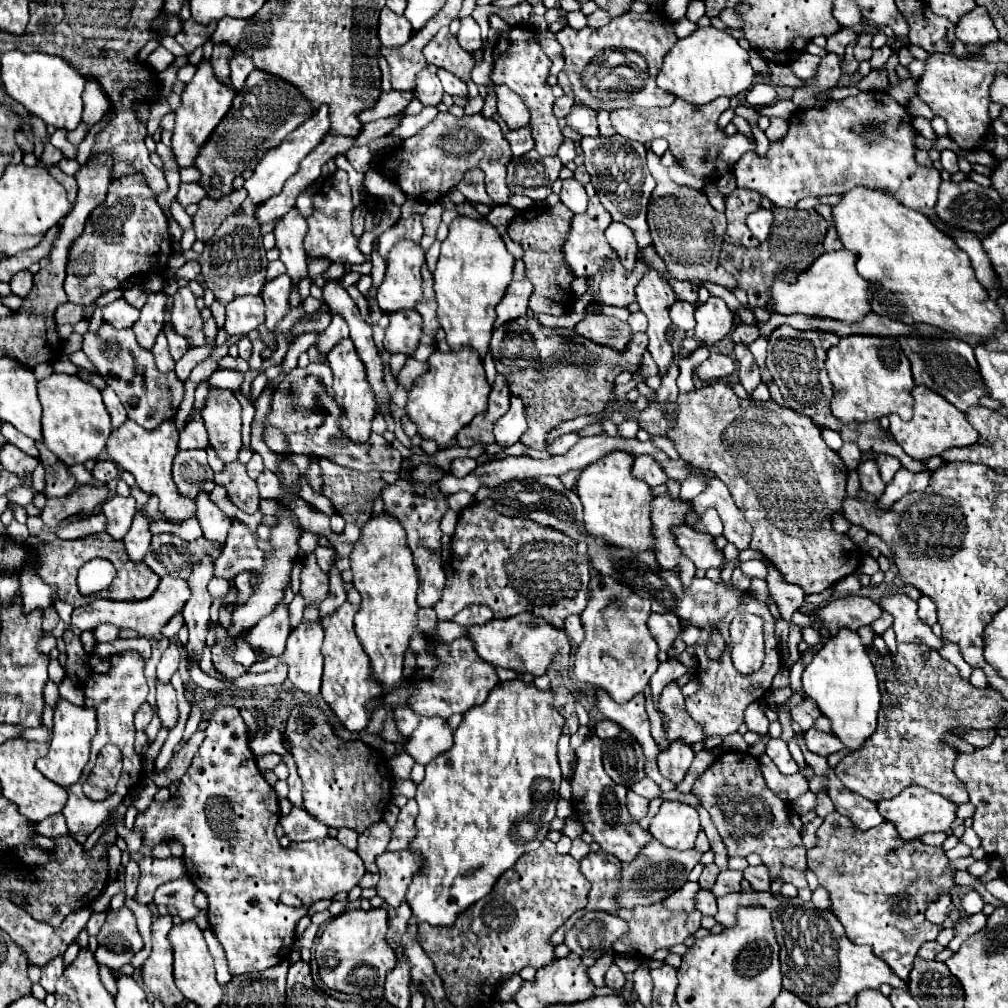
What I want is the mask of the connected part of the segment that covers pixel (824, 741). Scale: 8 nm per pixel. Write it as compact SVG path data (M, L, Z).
M810 729L804 733L804 739L806 739L806 747L816 755L828 757L842 749L842 743L832 733L820 733L816 729Z

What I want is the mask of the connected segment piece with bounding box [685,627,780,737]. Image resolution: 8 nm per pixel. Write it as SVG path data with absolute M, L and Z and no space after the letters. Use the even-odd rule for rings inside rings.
M704 627L700 629L700 637L696 641L695 656L698 659L698 671L696 671L696 679L700 681L700 689L692 696L686 697L685 706L690 717L700 723L700 727L704 727L706 735L720 735L726 737L730 733L736 733L738 727L744 723L744 711L750 703L764 699L764 695L768 695L768 691L772 689L772 679L780 669L780 655L776 649L770 649L768 657L766 657L766 667L752 673L752 675L742 675L734 669L730 657L724 657L720 661L712 661L706 657L706 641L710 635L712 627Z

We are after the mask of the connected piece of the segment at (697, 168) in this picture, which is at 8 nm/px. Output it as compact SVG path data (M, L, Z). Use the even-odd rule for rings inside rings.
M726 97L714 99L706 105L692 105L684 103L684 99L676 99L666 109L616 109L610 113L612 127L618 135L638 141L638 143L650 143L654 139L666 139L668 151L674 155L676 163L684 167L694 177L710 177L709 173L718 173L716 165L724 165L724 169L732 169L732 163L740 159L744 153L754 149L753 141L737 132L732 136L724 135L724 131L718 127L718 117L722 111L730 107L730 101Z

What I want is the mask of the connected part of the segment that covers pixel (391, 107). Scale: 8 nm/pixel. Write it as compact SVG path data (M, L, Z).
M390 91L390 93L382 93L380 99L378 99L378 103L372 109L360 113L360 121L368 123L368 121L376 121L380 117L398 115L398 113L402 113L408 107L408 103L412 99L414 99L414 91Z

